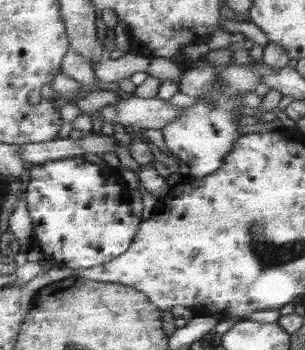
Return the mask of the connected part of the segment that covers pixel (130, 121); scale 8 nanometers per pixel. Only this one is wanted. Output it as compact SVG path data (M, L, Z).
M159 95L152 98L125 96L121 101L99 109L97 116L101 115L103 121L123 124L127 128L160 129L179 119L187 108L179 108L171 105L169 100L164 100Z

